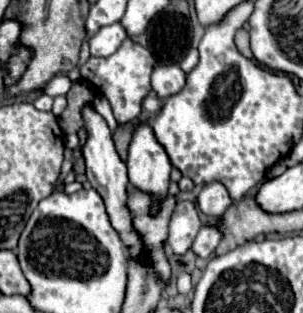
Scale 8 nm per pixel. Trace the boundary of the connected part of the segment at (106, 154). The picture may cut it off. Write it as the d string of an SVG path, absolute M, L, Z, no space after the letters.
M85 104L81 108L81 116L83 116L83 128L87 132L87 140L85 140L83 148L81 148L81 154L83 154L85 166L87 166L87 170L85 170L87 180L101 194L113 228L119 232L119 236L125 242L129 254L135 256L135 252L139 252L139 236L135 236L135 228L131 228L131 216L127 216L127 204L123 204L123 200L127 200L127 184L129 184L127 166L119 158L119 154L117 154L117 150L113 146L111 130L109 130L107 122L95 112L95 108L91 104Z

